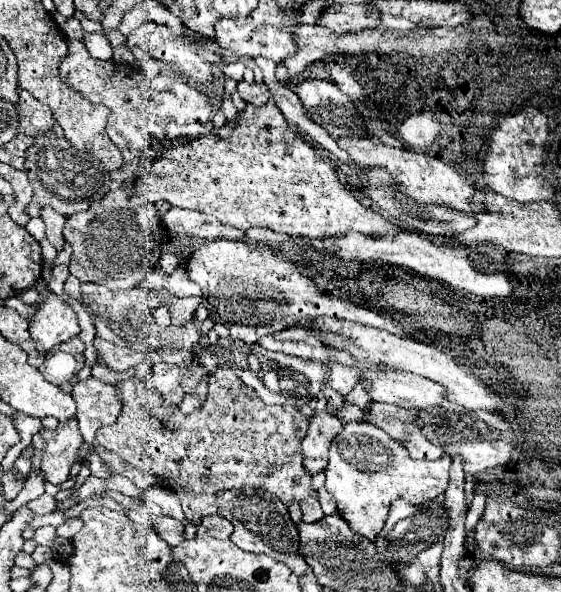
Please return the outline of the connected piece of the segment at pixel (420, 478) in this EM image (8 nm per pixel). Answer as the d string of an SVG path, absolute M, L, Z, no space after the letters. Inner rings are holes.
M347 423L343 431L333 439L331 449L363 449L367 451L367 475L373 477L375 489L381 487L383 501L405 499L413 505L421 505L425 501L437 499L445 489L449 481L449 455L443 455L437 461L415 461L409 457L407 449L393 441L383 429L371 425L371 423Z

